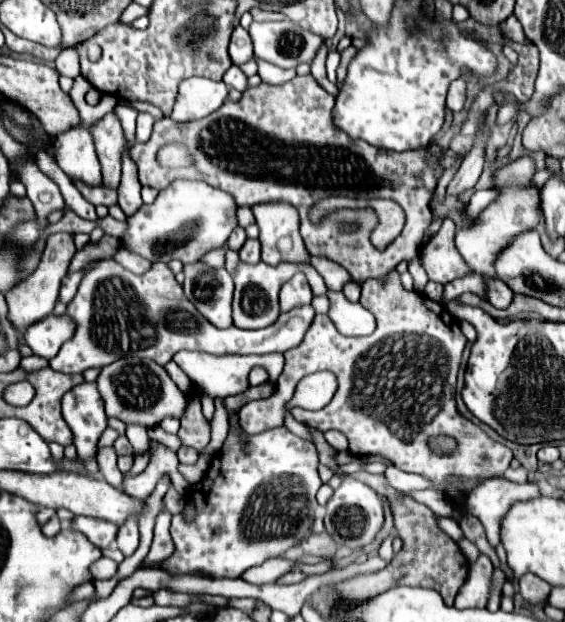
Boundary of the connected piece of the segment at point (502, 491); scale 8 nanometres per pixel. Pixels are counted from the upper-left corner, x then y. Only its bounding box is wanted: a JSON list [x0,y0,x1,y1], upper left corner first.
[467,477,539,549]

